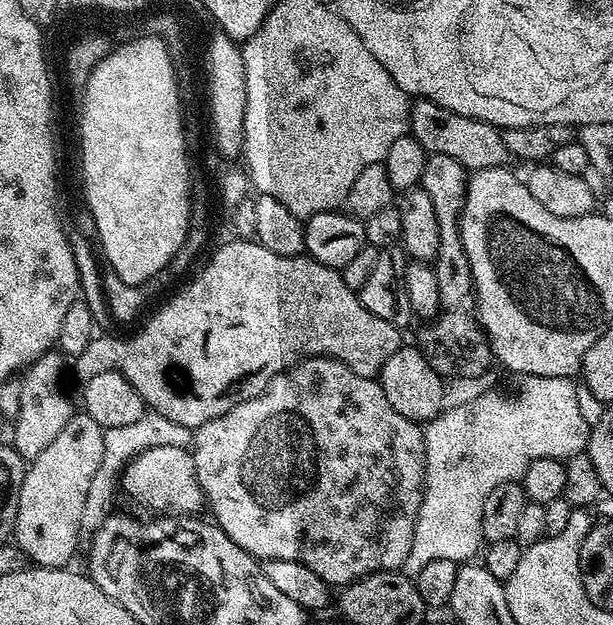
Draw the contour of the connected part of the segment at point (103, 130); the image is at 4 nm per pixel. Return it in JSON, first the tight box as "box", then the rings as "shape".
{"box":[79,36,192,286],"shape":[[[156,36],[149,38],[135,38],[124,46],[116,45],[111,53],[105,56],[92,70],[88,82],[81,89],[83,95],[83,111],[79,114],[79,146],[83,149],[81,169],[87,174],[89,206],[93,208],[93,216],[103,234],[98,238],[99,246],[103,246],[103,254],[107,257],[106,265],[125,282],[125,284],[141,286],[155,280],[160,272],[170,264],[170,260],[182,248],[186,240],[187,229],[190,224],[191,208],[191,168],[192,159],[187,159],[187,143],[189,138],[184,133],[185,109],[179,102],[178,82],[175,79],[170,54],[162,39]]]}

